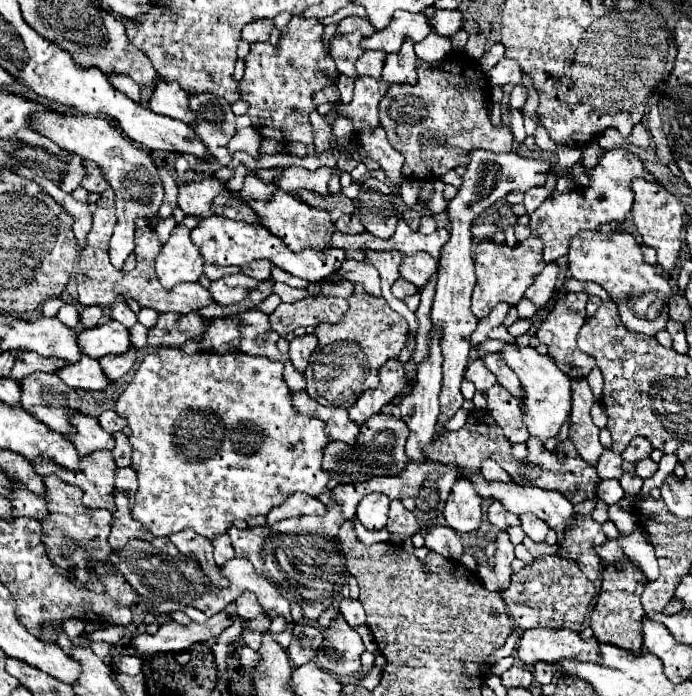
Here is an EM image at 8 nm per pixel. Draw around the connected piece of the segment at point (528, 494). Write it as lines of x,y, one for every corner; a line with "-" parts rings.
481,474
471,476
471,480
475,482
475,488
477,488
479,496
501,500
503,506
505,506
509,512
513,512
513,514
525,514
525,512
531,512
531,514
535,514
537,518
545,520
557,534
565,534
565,530
569,530
569,526
573,524
573,518
575,518
573,504
571,504
561,492
555,492
555,490
543,490
543,488
533,488
533,486
519,486
519,484
485,482
485,478
483,478

